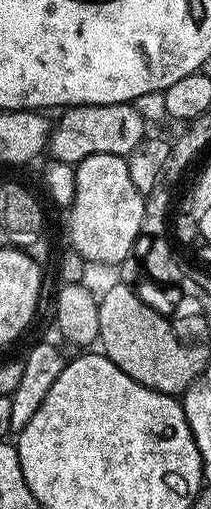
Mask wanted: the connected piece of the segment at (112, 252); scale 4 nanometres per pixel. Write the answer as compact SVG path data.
M90 154L75 165L76 197L70 207L72 213L71 247L84 255L85 261L101 260L115 265L133 251L136 239L141 239L145 197L130 182L128 161L114 154Z

